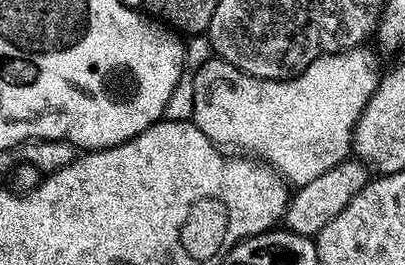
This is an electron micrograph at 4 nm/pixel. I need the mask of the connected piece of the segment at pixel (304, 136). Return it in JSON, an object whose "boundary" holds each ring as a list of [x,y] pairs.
{"boundary":[[[367,48],[345,50],[342,54],[329,54],[323,58],[317,58],[304,73],[281,82],[269,82],[267,78],[253,78],[250,74],[243,72],[243,70],[238,70],[232,64],[228,64],[222,58],[217,56],[211,57],[210,62],[201,66],[193,75],[194,115],[192,115],[192,121],[194,125],[200,128],[200,132],[204,132],[204,136],[208,136],[208,140],[214,142],[215,146],[219,148],[235,146],[235,148],[238,149],[235,151],[249,152],[251,155],[257,156],[259,159],[262,159],[273,166],[274,169],[286,179],[291,187],[301,188],[308,184],[312,184],[312,180],[318,179],[319,176],[324,176],[324,172],[332,172],[332,168],[336,168],[351,157],[352,147],[354,145],[354,129],[357,128],[360,116],[366,111],[368,104],[372,100],[372,96],[378,90],[380,81],[380,73],[378,74],[378,58],[372,51],[366,49]]]}

